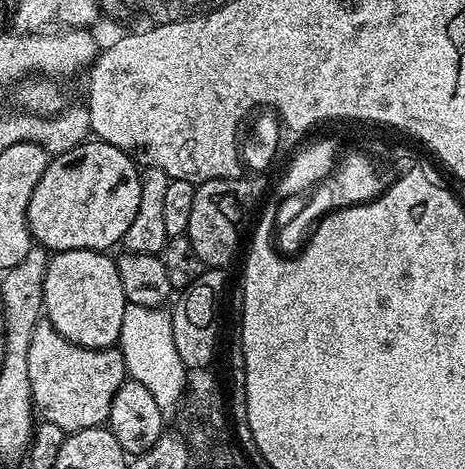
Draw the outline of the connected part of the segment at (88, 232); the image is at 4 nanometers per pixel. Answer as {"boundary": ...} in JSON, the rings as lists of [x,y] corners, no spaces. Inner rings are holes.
{"boundary":[[[96,137],[82,141],[61,155],[53,155],[43,177],[31,193],[31,201],[25,210],[29,222],[29,234],[40,246],[50,252],[103,251],[108,252],[122,242],[135,213],[139,213],[141,171],[129,155],[123,154],[115,145],[104,143]]]}

